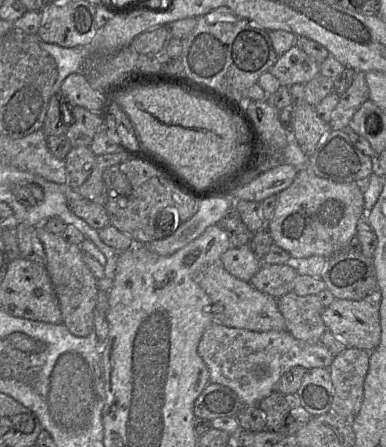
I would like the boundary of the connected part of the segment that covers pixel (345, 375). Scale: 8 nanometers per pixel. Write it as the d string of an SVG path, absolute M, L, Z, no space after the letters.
M347 347L335 355L329 367L334 389L331 412L354 418L364 398L364 381L369 370L370 352Z

